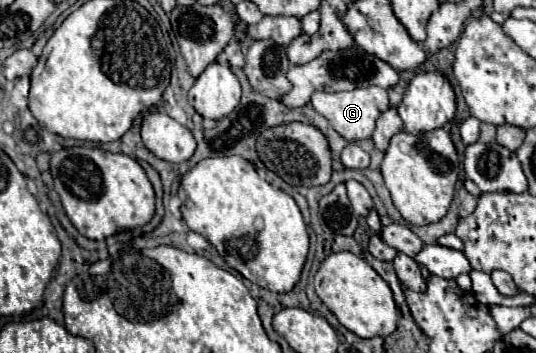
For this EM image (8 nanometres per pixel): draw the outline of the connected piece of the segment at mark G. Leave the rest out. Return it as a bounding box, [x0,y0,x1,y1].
[311,87,389,141]

